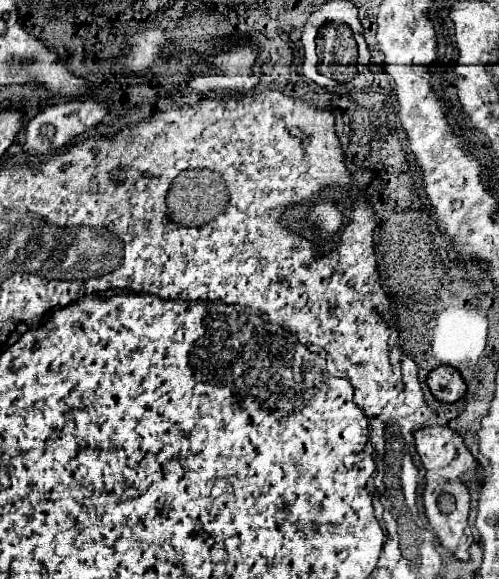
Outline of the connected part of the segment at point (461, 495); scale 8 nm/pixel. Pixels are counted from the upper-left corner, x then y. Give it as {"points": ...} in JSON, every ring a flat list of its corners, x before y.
{"points":[[429,427,419,429,415,433,415,445,417,453,421,457,421,463,425,467,425,489,423,489,423,507,425,515,431,523,431,527,437,533,439,543,449,549,457,559,467,561,469,559,469,547,473,543,473,535,469,529,469,489,459,481,459,475,465,471,471,471,477,467,477,461,469,453,469,449,463,443,463,437,447,427]]}

